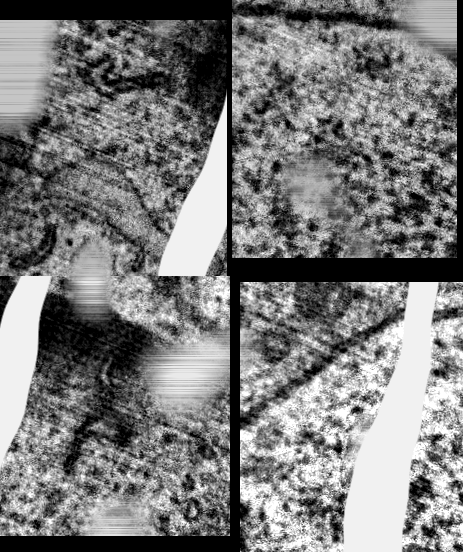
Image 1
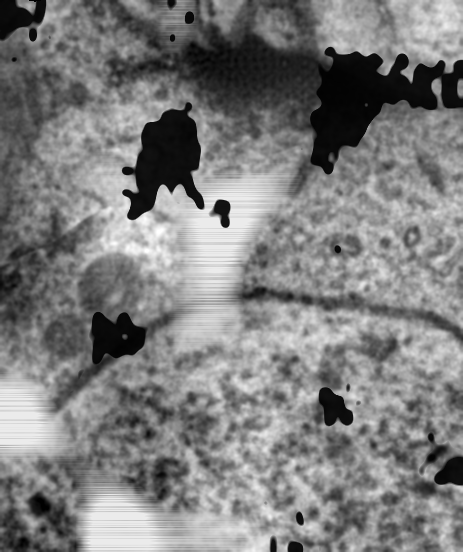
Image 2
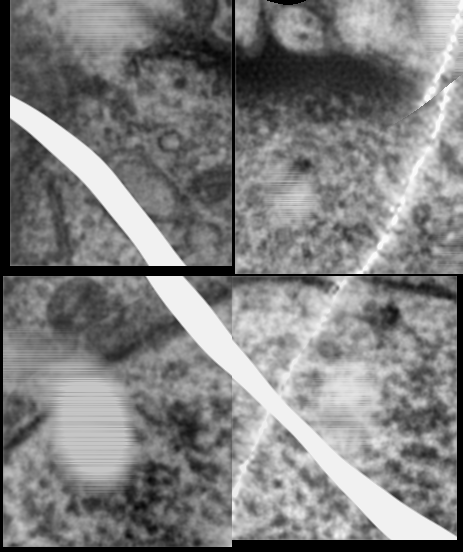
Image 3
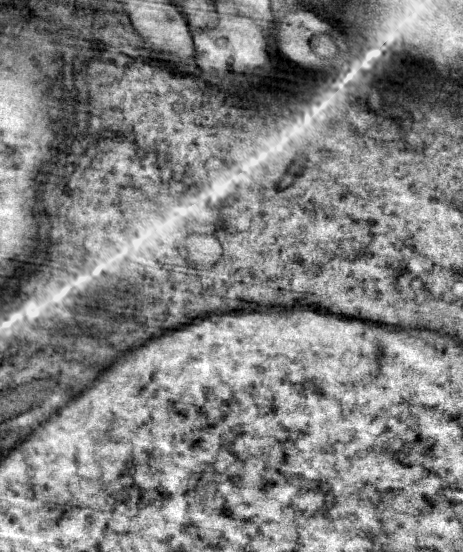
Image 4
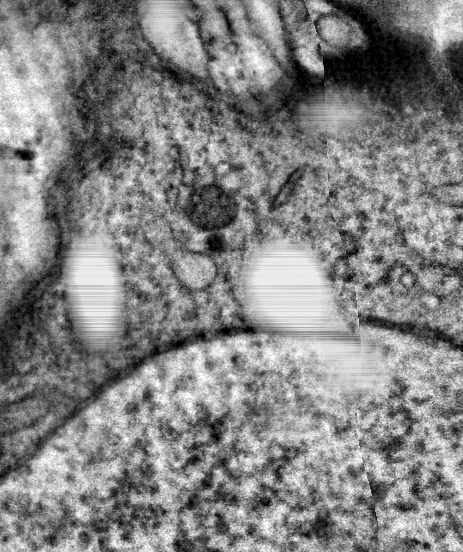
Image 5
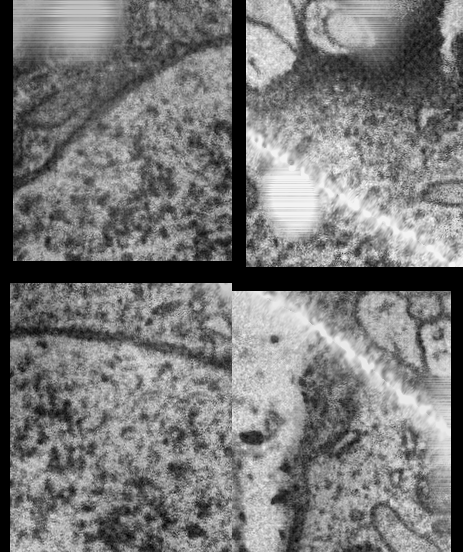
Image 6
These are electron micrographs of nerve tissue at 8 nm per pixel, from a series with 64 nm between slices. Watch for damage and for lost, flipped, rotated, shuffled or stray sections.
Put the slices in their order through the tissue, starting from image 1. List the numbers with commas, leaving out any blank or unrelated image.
1, 2, 3, 4, 5, 6

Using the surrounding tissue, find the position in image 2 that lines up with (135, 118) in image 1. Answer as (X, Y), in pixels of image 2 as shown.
(140, 110)

